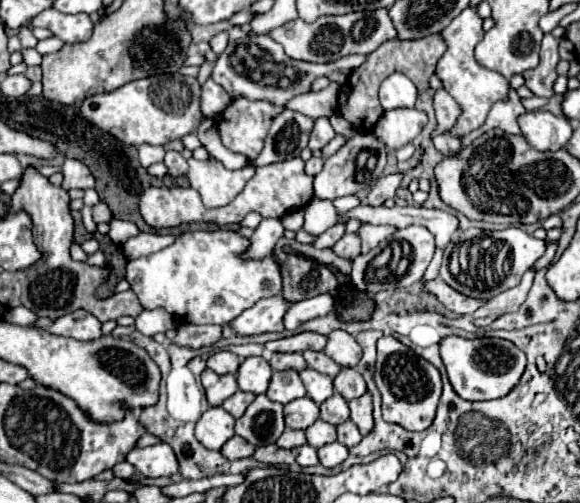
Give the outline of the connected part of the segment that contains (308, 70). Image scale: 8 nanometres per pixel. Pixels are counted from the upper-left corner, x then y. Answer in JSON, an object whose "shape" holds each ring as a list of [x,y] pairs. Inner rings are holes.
{"shape":[[[252,36],[252,50],[248,50],[248,52],[236,48],[236,71],[231,65],[230,58],[232,56],[228,56],[228,54],[218,57],[211,74],[211,78],[216,83],[224,86],[228,90],[228,94],[234,98],[236,96],[244,96],[244,98],[252,98],[252,100],[266,98],[266,100],[278,102],[278,104],[286,104],[290,98],[308,92],[312,80],[318,76],[330,76],[336,70],[348,76],[354,68],[358,68],[360,64],[366,62],[366,56],[346,56],[346,58],[340,58],[330,64],[294,60],[270,36]],[[240,58],[242,58],[242,68],[240,68]],[[240,70],[242,70],[242,74],[240,74]]]}

